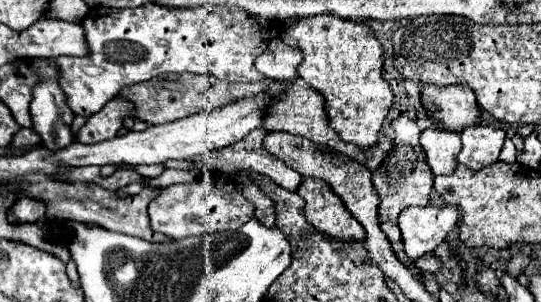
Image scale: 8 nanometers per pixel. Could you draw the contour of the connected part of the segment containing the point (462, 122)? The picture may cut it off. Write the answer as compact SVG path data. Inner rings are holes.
M422 85L422 105L428 117L444 131L464 131L480 123L480 105L468 85Z

